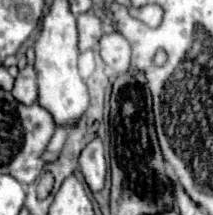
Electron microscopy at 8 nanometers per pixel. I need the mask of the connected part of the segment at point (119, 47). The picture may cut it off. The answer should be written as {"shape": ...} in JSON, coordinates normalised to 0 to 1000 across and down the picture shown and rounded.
{"shape":[[[545,140],[488,158],[469,186],[469,260],[535,335],[573,344],[610,316],[610,195]]]}

